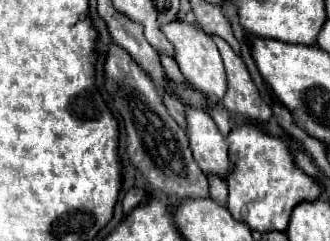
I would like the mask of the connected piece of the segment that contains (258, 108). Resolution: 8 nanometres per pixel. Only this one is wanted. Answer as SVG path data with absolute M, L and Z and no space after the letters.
M215 34L211 38L217 44L227 70L227 92L221 100L223 106L233 114L237 122L249 122L251 118L263 122L269 120L271 108L261 100L243 60L233 54L233 48L223 38L217 38Z

